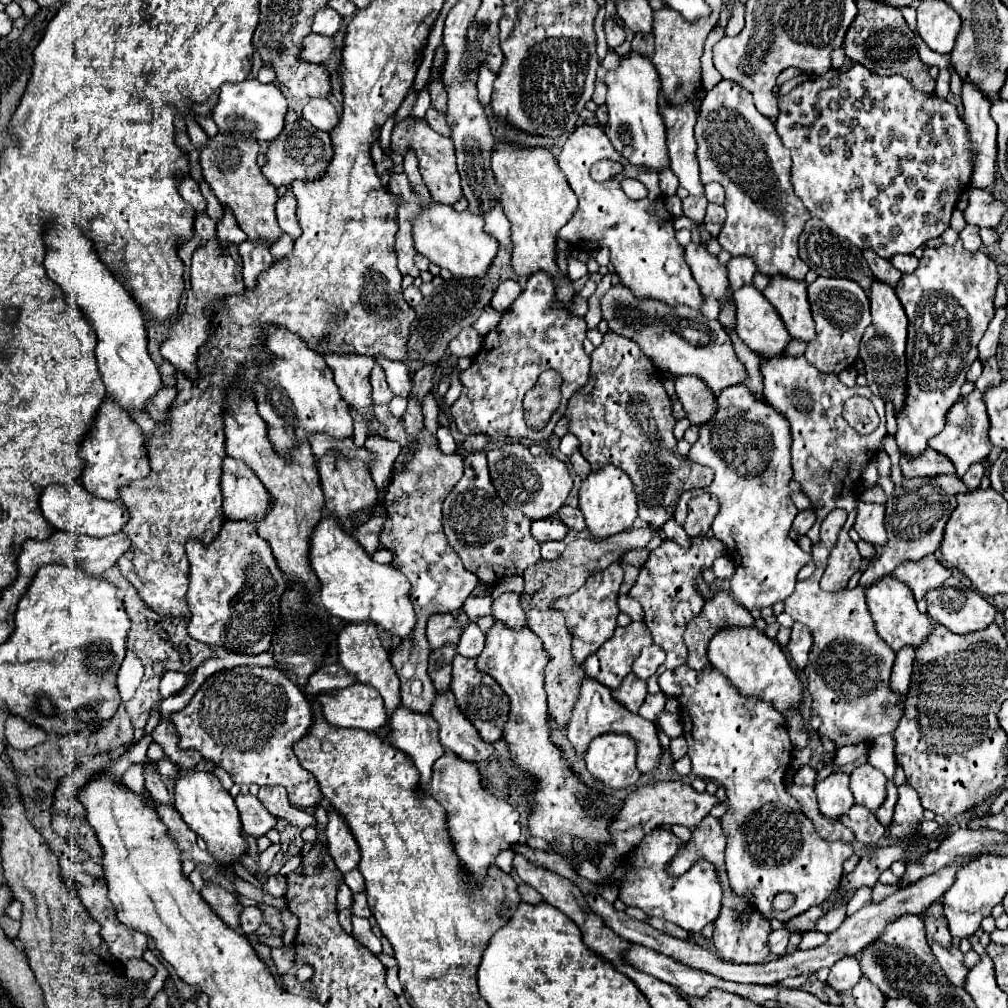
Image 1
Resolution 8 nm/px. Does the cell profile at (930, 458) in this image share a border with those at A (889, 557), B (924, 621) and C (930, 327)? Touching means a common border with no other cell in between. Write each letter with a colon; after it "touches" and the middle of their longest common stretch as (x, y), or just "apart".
A: touches (931, 477)
B: apart
C: touches (917, 458)

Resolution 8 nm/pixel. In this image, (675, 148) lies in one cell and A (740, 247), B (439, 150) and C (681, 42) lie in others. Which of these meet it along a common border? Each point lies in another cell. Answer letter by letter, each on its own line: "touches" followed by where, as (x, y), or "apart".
A: touches (695, 152)
B: apart
C: touches (677, 106)

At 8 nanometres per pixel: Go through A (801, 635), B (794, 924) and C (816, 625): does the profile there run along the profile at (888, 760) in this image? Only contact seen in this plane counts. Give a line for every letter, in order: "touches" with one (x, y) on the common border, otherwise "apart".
A: apart
B: apart
C: touches (879, 735)

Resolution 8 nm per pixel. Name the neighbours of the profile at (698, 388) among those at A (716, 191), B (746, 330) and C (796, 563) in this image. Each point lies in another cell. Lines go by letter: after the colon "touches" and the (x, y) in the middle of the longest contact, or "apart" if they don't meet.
A: apart
B: apart
C: touches (713, 412)

